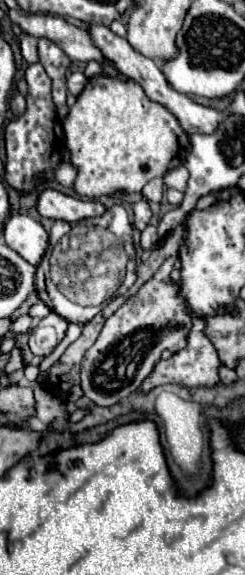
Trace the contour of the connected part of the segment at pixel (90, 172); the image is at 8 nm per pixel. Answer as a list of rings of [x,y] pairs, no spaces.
[[[107,74],[89,78],[69,110],[63,130],[71,164],[79,170],[73,188],[87,198],[99,198],[117,190],[141,192],[149,180],[163,178],[169,170],[181,166],[191,146],[177,118],[163,104],[149,100],[141,84]]]

